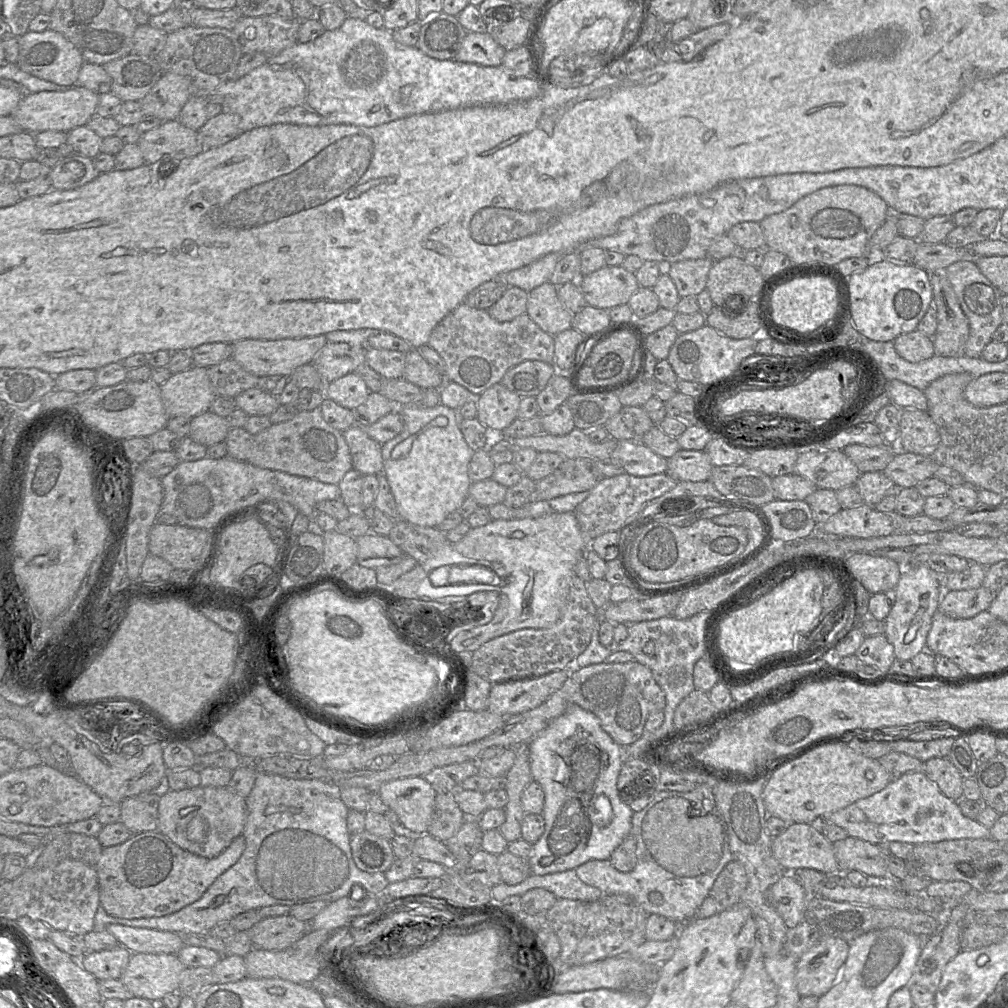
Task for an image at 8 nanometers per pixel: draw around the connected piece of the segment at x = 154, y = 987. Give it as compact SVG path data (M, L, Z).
M133 953L120 980L135 997L153 1001L178 992L184 969L176 954Z

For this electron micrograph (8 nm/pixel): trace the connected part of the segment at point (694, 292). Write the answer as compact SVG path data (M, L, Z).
M704 257L671 263L668 276L674 282L679 296L697 296L706 289L708 273L714 262L710 257Z

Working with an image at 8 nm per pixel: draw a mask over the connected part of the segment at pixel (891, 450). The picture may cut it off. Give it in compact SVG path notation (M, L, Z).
M887 443L873 447L851 444L844 447L843 452L861 473L883 472L895 456L896 447L890 446Z

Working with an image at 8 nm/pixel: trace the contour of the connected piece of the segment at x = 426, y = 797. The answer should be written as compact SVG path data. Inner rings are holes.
M423 776L386 782L377 792L407 829L414 834L427 833L437 790Z

